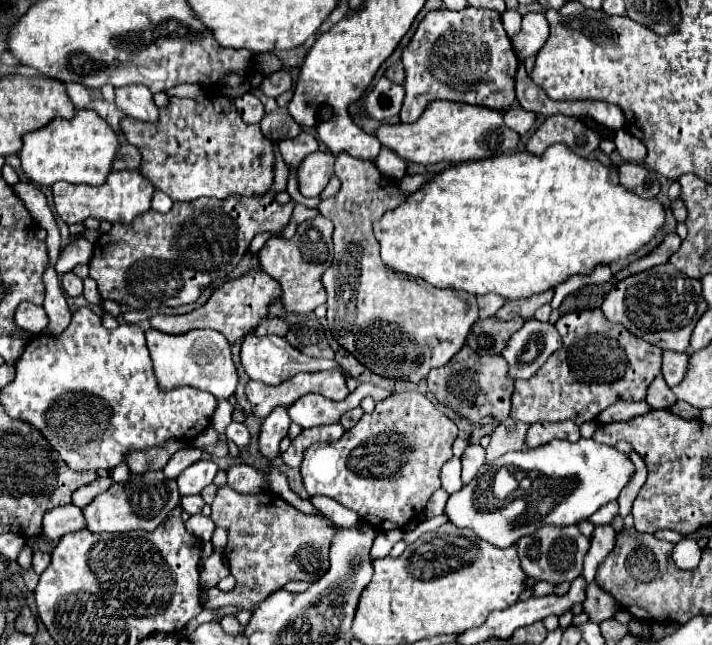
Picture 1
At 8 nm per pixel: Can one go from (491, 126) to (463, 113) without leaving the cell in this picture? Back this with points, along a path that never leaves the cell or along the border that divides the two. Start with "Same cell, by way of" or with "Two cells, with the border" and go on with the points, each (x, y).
Same cell, by way of (477, 118)

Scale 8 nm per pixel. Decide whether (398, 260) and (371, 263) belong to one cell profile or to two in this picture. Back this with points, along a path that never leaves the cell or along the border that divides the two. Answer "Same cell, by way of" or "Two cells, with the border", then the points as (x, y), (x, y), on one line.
Two cells, with the border (374, 236), (376, 243), (380, 246), (381, 260), (391, 270), (419, 279)

